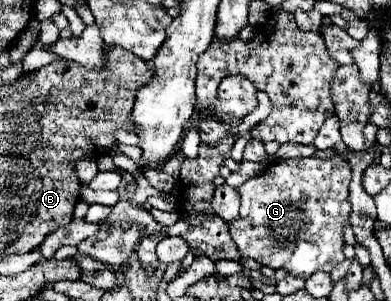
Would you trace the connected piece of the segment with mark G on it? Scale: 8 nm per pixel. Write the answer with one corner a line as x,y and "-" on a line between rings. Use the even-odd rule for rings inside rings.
340,155
324,161
300,157
270,163
262,175
250,177
238,187
242,195
240,217
228,227
240,253
272,269
284,267
302,279
314,271
332,271
344,261
342,229
350,217
350,177
348,161

